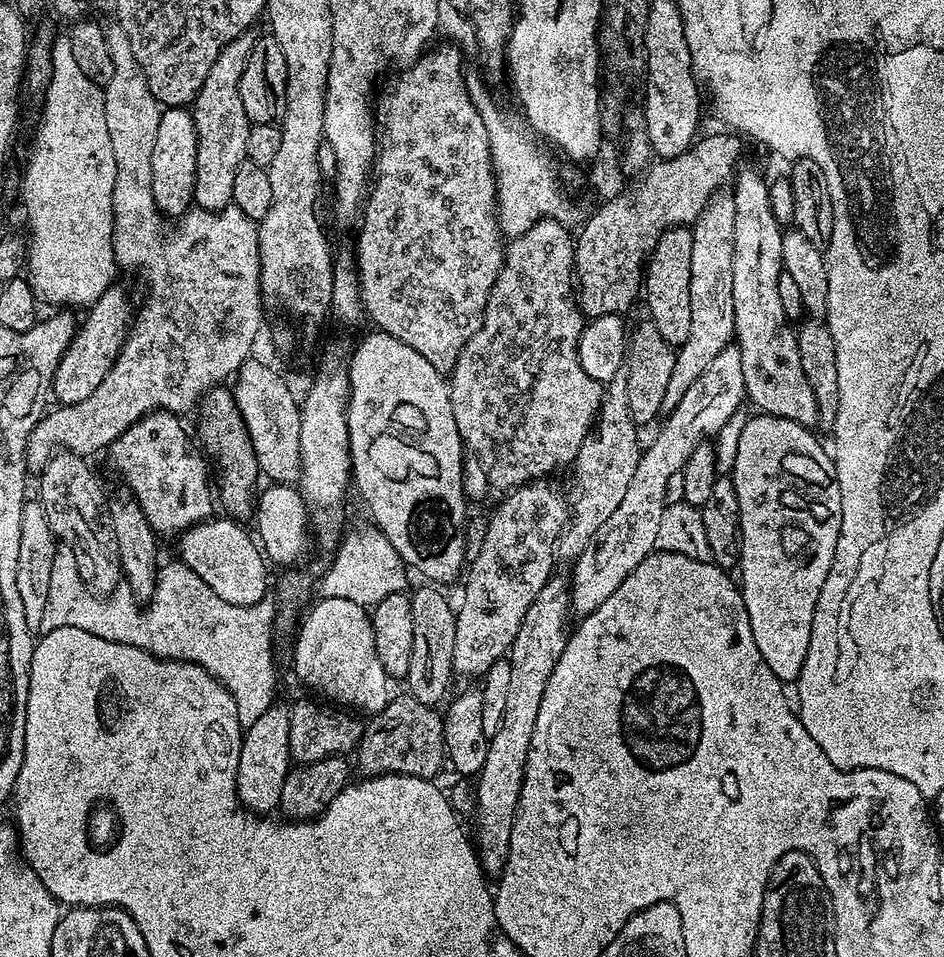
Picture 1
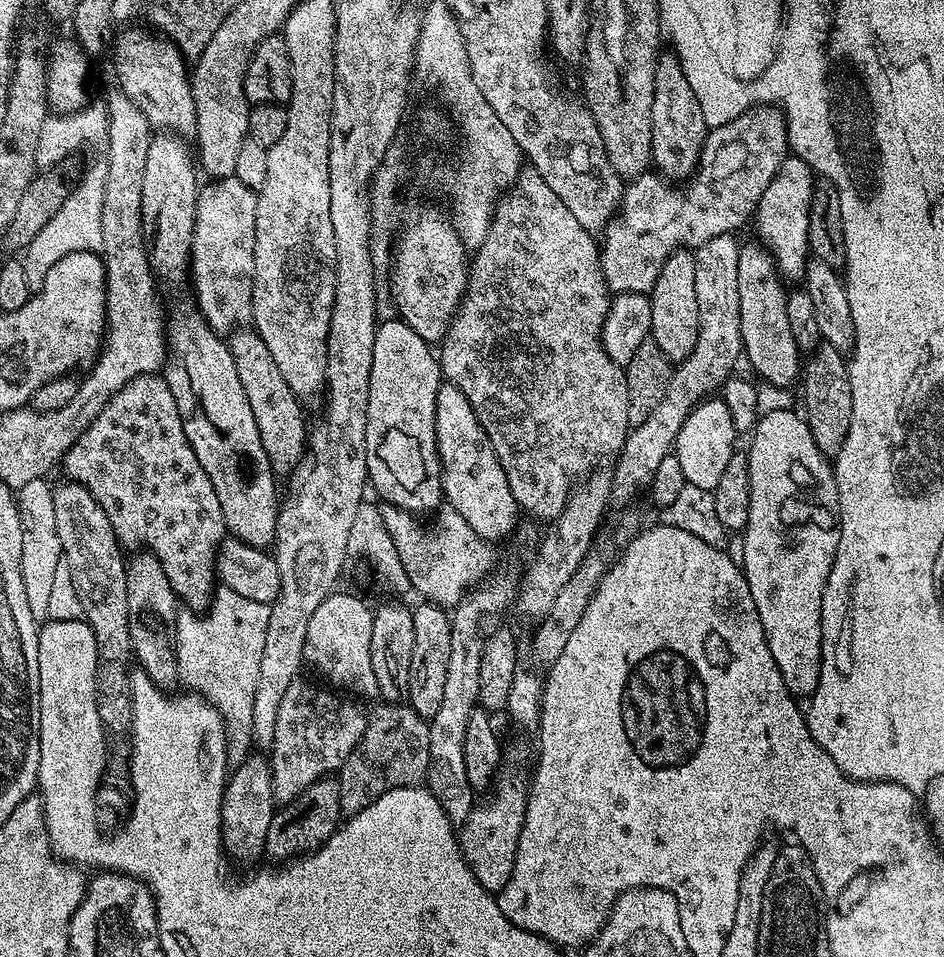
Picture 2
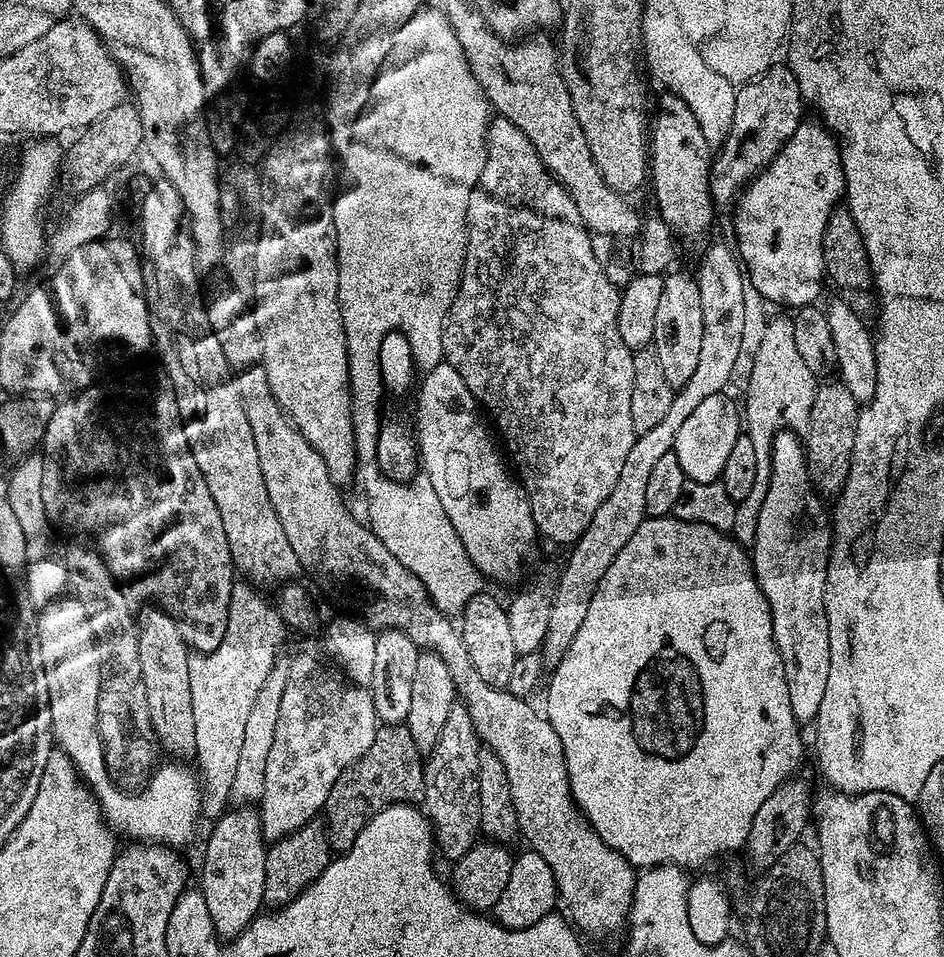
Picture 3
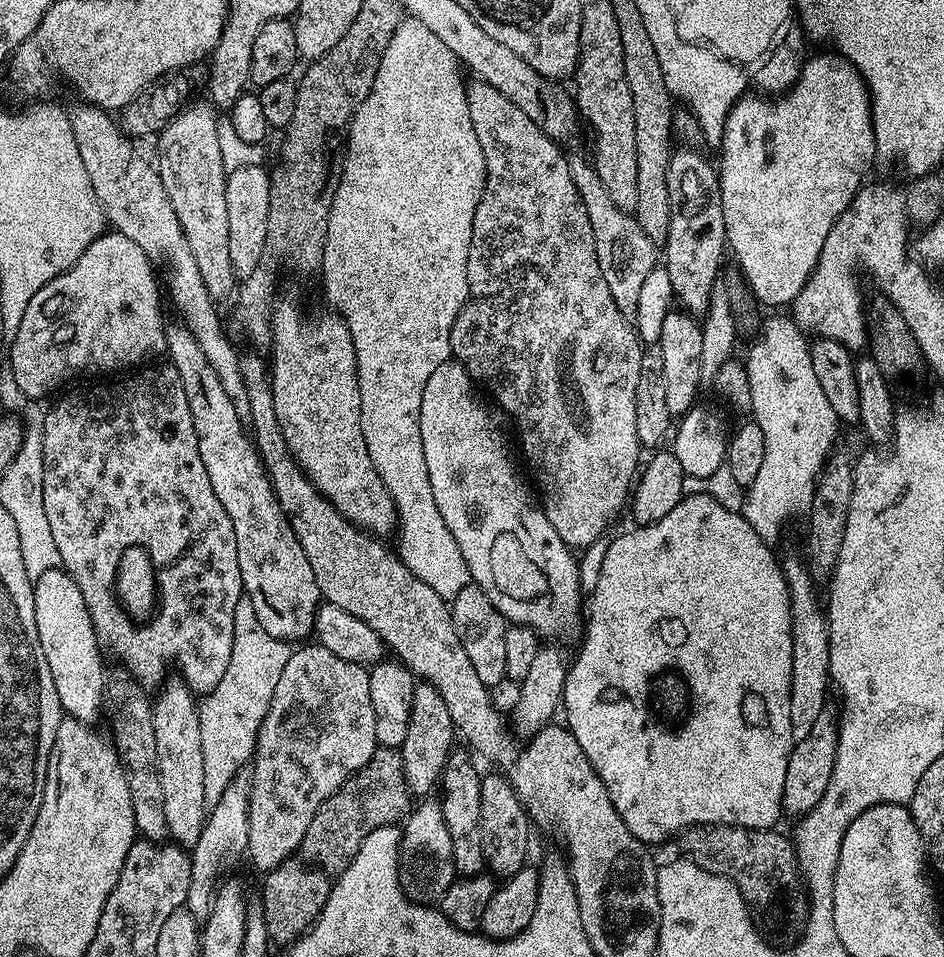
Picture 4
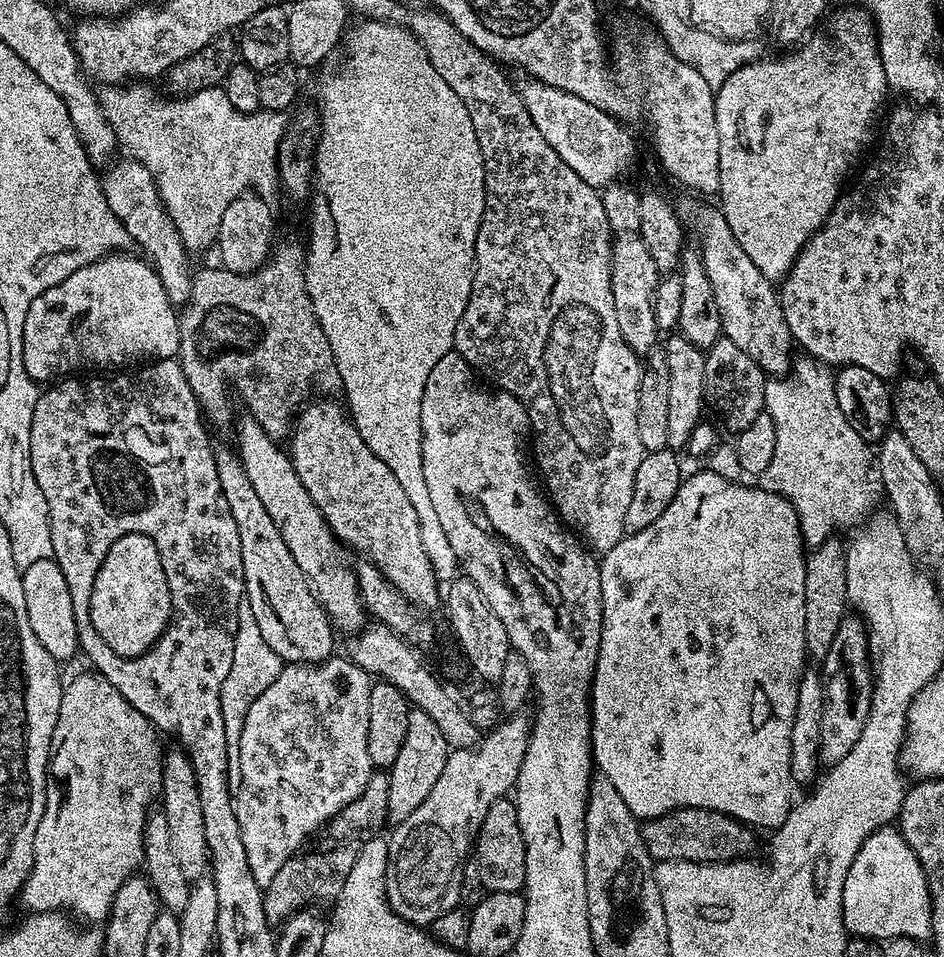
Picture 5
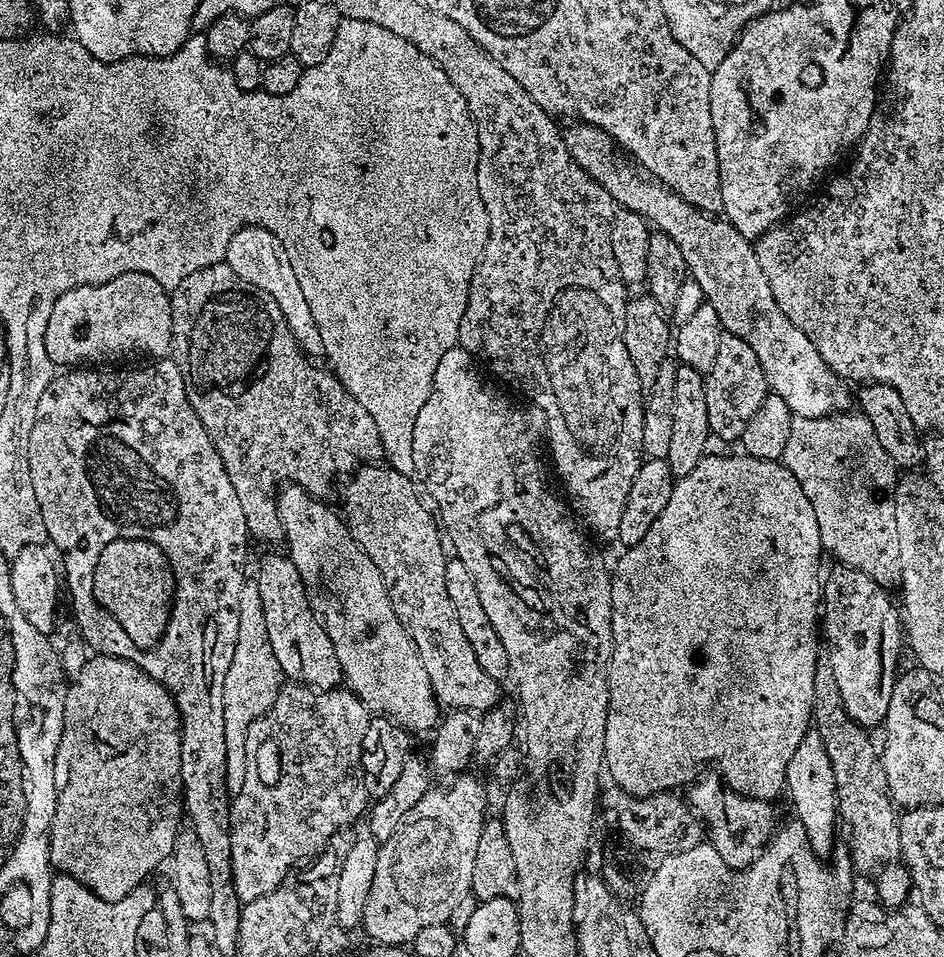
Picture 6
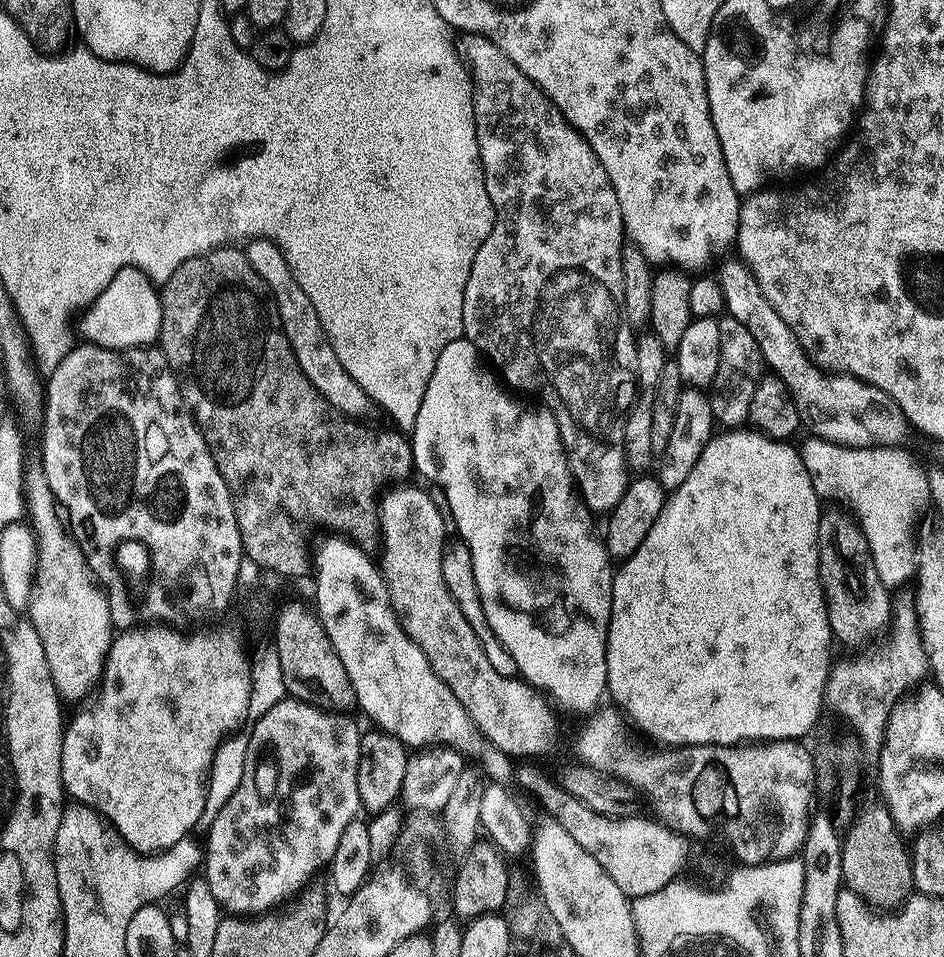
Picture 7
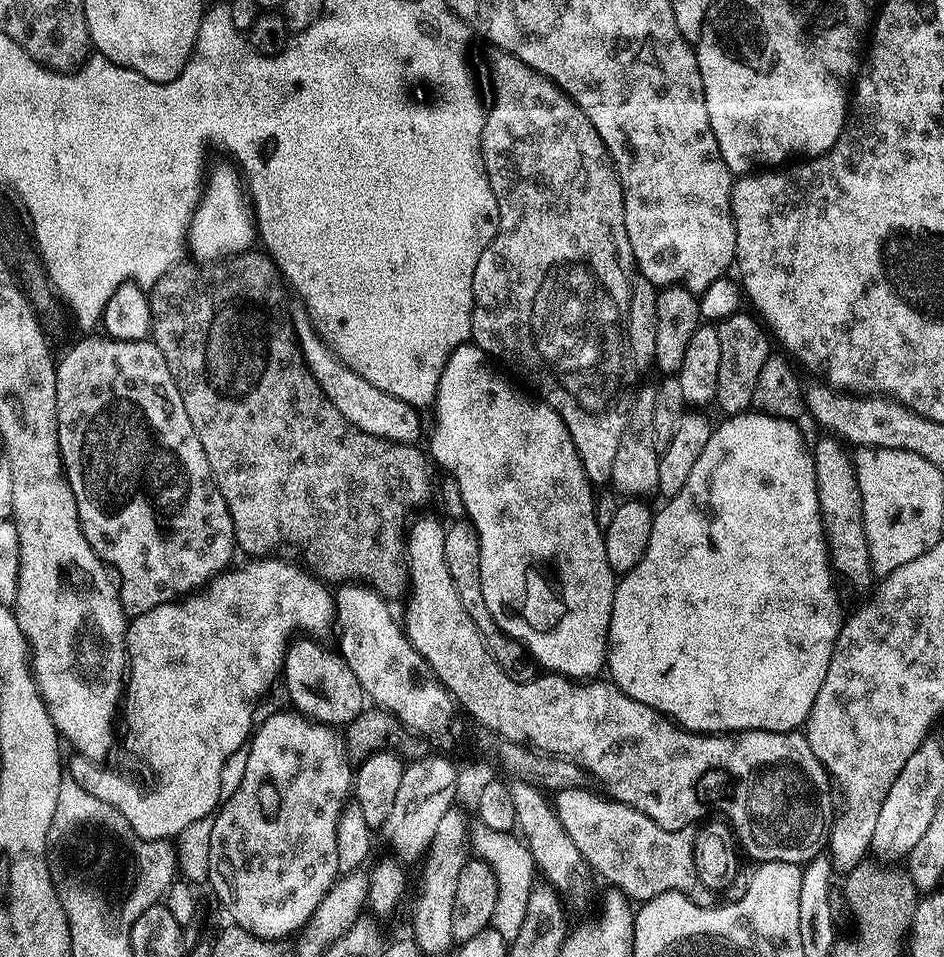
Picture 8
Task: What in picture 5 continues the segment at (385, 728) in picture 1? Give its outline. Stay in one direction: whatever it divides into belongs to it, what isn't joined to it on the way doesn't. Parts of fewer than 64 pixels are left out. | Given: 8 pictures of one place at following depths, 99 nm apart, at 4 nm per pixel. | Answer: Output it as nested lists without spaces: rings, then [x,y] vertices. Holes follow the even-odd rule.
[[[373,774],[366,782],[366,790],[354,798],[318,833],[316,849],[309,856],[297,854],[274,874],[274,882],[263,889],[264,912],[276,922],[283,922],[298,911],[307,909],[311,900],[334,902],[347,885],[348,875],[358,858],[360,848],[370,834],[376,834],[388,817],[388,795],[390,782],[387,775]]]

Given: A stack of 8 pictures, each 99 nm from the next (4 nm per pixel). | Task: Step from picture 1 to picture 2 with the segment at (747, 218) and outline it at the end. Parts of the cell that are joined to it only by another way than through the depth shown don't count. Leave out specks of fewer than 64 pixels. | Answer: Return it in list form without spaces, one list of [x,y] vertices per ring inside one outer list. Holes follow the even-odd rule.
[[[759,242],[741,243],[738,254],[738,310],[742,318],[743,353],[748,355],[750,362],[753,363],[755,375],[761,376],[764,384],[772,384],[775,388],[792,386],[795,380],[797,383],[802,372],[802,353],[795,344],[793,335],[790,334],[790,321],[786,316],[787,295],[784,287],[785,281],[776,271],[776,262],[769,256],[768,249]]]

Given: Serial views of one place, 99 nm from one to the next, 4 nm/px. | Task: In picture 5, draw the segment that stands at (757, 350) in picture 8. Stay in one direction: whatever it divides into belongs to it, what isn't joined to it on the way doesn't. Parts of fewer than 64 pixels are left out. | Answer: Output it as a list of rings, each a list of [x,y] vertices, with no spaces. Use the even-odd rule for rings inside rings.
[[[723,335],[706,349],[704,361],[704,399],[707,407],[711,411],[713,408],[720,415],[720,420],[729,434],[746,430],[746,426],[750,426],[750,422],[754,422],[754,418],[758,418],[758,414],[764,411],[765,372],[760,369],[758,362],[754,362],[754,358],[750,358],[750,354],[734,346],[734,342],[730,342],[730,338]]]

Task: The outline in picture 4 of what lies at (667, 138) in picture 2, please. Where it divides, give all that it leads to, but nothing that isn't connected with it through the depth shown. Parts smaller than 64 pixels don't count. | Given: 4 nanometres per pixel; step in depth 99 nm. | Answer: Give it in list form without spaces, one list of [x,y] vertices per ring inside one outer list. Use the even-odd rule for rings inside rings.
[[[677,147],[670,158],[666,174],[666,186],[670,190],[670,230],[668,241],[662,245],[662,267],[666,273],[666,284],[671,295],[680,299],[679,307],[697,317],[703,317],[710,306],[712,291],[718,287],[716,275],[720,272],[720,262],[726,256],[726,222],[722,218],[722,194],[717,169],[700,152],[692,148]]]

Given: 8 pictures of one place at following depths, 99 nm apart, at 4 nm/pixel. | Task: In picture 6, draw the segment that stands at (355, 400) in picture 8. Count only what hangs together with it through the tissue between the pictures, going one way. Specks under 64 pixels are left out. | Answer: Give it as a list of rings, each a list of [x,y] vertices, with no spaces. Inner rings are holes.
[[[256,224],[240,228],[234,234],[234,238],[230,238],[230,246],[226,246],[223,263],[228,264],[230,270],[234,270],[238,278],[242,278],[242,282],[250,282],[250,286],[264,289],[270,294],[270,298],[274,298],[274,302],[278,302],[278,310],[282,310],[290,326],[290,334],[294,334],[305,356],[309,358],[324,356],[322,333],[319,332],[310,306],[305,296],[302,295],[302,285],[298,282],[298,274],[294,274],[294,269],[290,267],[290,258],[286,255],[282,242],[278,242],[273,232],[259,228]]]

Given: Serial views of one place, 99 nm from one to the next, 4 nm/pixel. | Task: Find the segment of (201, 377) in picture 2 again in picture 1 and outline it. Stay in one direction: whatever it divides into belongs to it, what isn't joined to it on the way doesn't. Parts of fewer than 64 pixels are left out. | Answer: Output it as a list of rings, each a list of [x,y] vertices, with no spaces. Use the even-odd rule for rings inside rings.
[[[215,386],[208,389],[204,393],[198,404],[198,413],[200,412],[200,440],[204,443],[203,451],[214,461],[214,468],[220,471],[220,488],[218,484],[218,500],[224,503],[224,508],[229,517],[235,518],[237,521],[244,522],[253,515],[254,509],[257,507],[258,487],[256,488],[256,479],[261,479],[260,463],[254,452],[252,438],[248,433],[248,427],[244,424],[244,416],[236,405],[236,397],[231,391],[228,392],[224,386]]]

